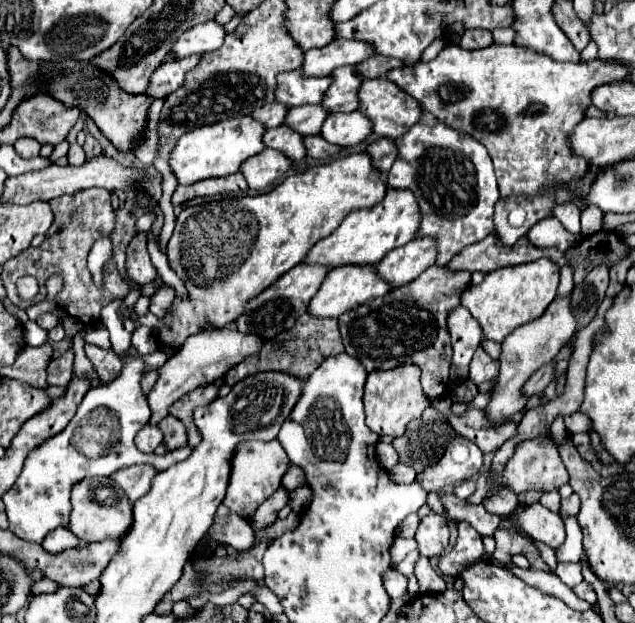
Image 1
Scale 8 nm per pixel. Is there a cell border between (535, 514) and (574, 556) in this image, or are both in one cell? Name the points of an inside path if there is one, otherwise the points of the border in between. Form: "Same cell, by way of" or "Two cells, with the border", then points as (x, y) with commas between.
Two cells, with the border (555, 550), (559, 548), (559, 546), (562, 546), (566, 540), (566, 530), (563, 522), (563, 516)

